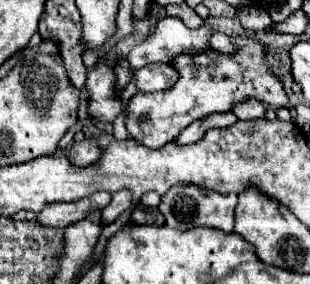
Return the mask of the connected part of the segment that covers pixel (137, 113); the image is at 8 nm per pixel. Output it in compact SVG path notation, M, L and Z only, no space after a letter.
M232 35L230 41L236 47L234 55L226 55L216 49L206 49L196 55L178 55L172 61L172 67L178 71L178 81L174 87L158 93L136 93L130 99L126 117L126 129L130 137L150 149L160 149L168 141L174 141L192 121L212 113L230 111L236 103L248 99L258 99L276 107L288 107L290 99L266 61L266 45L246 35Z

